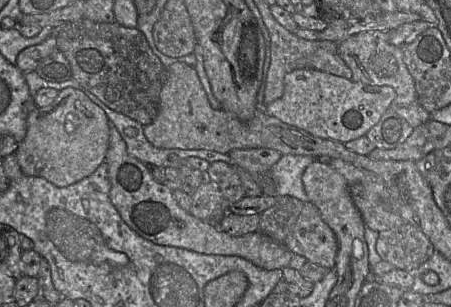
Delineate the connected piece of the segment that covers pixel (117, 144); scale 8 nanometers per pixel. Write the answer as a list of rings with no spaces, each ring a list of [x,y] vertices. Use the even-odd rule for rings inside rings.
[[[111,125],[109,145],[105,162],[111,183],[109,197],[122,220],[138,235],[161,246],[183,248],[201,254],[238,256],[265,270],[283,269],[289,266],[294,255],[260,231],[233,237],[209,221],[195,218],[183,210],[172,191],[157,182],[149,173],[146,164],[127,153],[126,144],[119,132]]]

